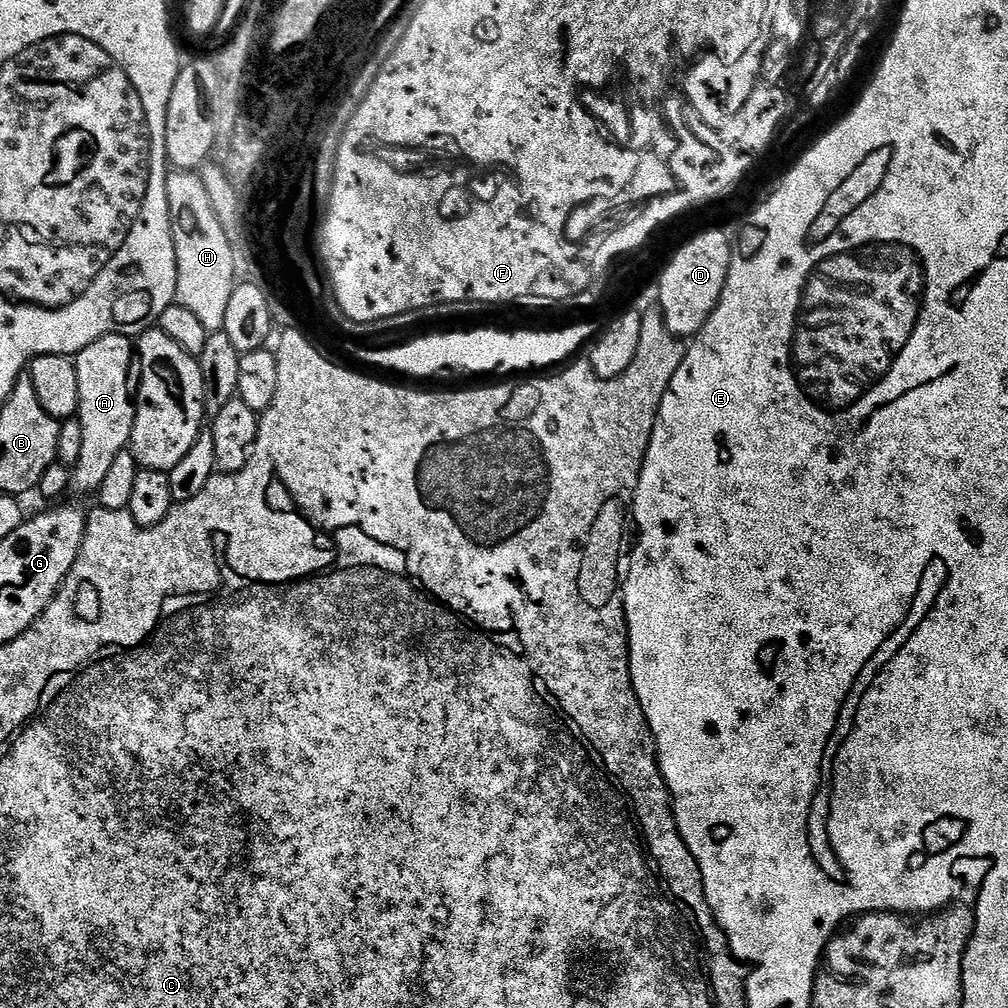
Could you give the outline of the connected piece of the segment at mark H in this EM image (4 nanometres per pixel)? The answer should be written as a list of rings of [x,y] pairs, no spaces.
[[[173,171],[168,178],[168,208],[172,211],[172,233],[178,262],[175,303],[186,306],[206,326],[209,334],[224,327],[230,294],[236,289],[234,255],[218,220],[203,178],[195,171]]]

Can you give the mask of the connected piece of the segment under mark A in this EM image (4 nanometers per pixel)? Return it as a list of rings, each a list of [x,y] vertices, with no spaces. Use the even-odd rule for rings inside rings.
[[[109,334],[86,346],[76,357],[80,386],[80,432],[84,441],[80,444],[80,457],[71,469],[71,491],[80,496],[99,493],[114,458],[131,445],[136,421],[134,399],[134,344],[124,334]]]

